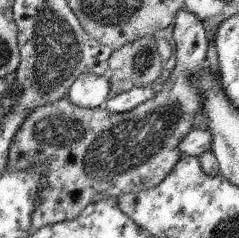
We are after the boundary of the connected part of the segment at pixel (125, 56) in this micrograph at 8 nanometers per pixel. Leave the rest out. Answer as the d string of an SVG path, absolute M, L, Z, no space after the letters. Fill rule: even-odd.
M144 36L114 50L109 62L109 98L154 83L162 71L160 56L153 36Z

